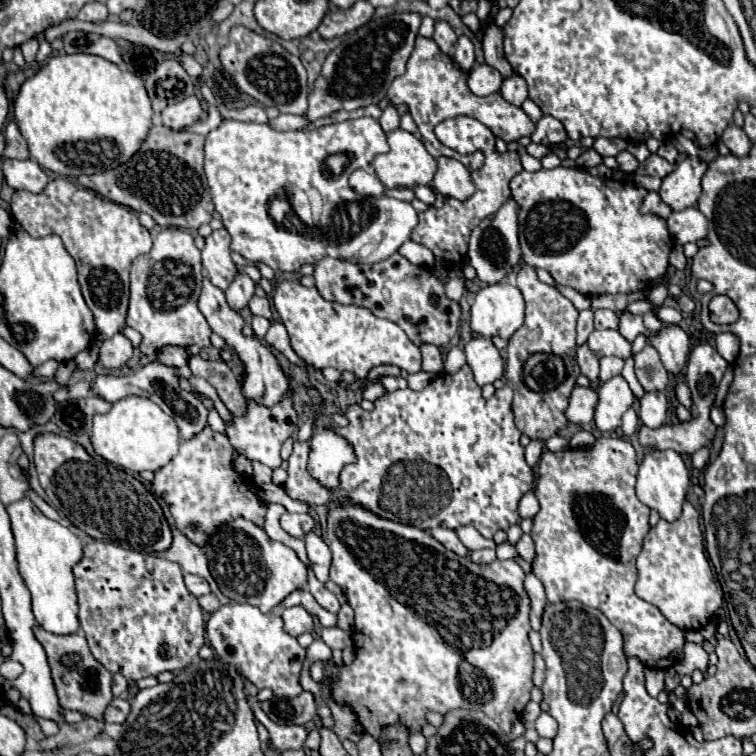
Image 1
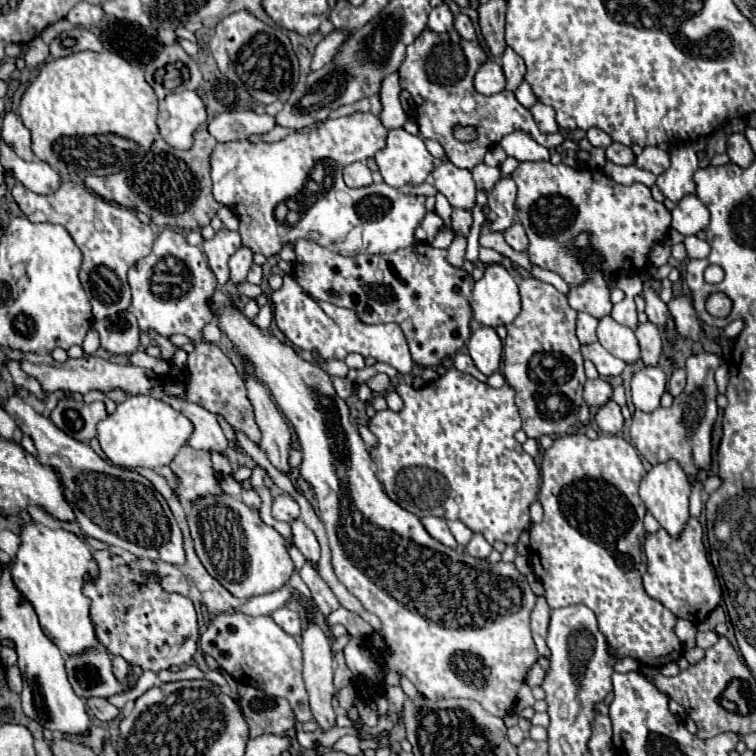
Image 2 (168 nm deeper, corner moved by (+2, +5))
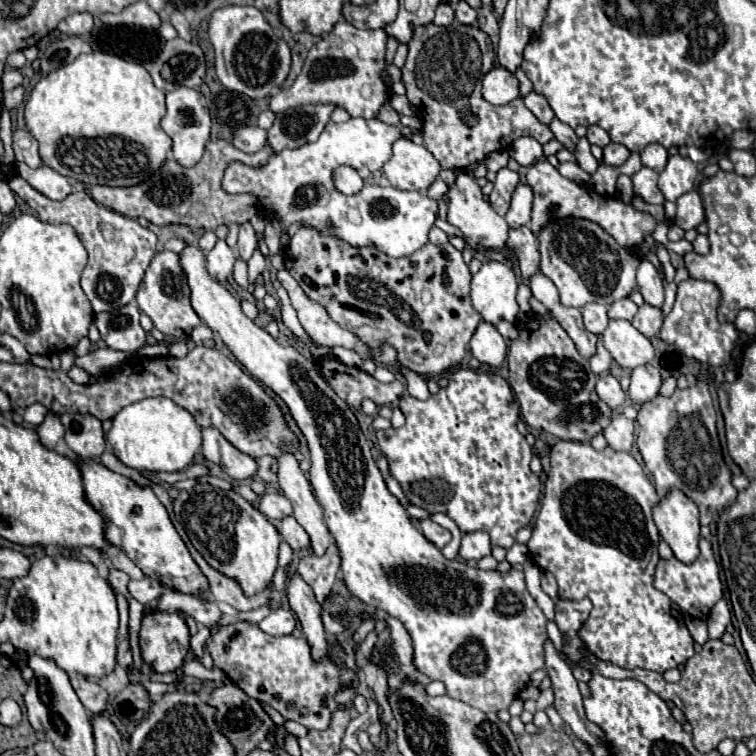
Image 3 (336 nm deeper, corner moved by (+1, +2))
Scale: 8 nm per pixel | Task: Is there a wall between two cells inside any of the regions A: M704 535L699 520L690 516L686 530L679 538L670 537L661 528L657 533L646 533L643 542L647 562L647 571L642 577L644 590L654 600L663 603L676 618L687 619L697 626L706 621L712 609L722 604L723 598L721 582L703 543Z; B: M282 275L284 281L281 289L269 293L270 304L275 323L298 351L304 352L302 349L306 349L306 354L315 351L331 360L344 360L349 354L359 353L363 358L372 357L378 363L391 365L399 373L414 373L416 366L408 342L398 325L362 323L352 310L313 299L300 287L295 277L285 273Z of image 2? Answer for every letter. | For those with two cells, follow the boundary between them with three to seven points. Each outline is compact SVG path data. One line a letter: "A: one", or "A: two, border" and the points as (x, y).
A: one
B: one

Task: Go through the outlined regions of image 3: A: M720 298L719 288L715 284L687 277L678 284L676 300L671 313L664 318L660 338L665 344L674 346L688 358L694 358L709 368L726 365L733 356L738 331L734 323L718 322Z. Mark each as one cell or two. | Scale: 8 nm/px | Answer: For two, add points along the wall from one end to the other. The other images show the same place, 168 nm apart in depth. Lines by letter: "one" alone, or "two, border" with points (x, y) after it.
A: one

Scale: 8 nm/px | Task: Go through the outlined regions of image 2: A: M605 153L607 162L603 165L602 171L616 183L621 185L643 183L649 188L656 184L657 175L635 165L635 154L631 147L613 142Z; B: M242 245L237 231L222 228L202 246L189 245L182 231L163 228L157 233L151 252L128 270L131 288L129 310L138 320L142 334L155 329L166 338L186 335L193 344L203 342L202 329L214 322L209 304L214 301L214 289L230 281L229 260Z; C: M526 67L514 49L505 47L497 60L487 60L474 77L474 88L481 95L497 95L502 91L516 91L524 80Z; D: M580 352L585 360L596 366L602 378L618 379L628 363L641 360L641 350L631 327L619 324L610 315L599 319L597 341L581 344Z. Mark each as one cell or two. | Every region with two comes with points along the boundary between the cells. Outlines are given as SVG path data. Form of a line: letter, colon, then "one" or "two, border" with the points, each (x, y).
A: two, border (607, 161), (609, 160), (620, 165), (634, 164)
B: two, border (201, 246), (206, 264), (215, 277), (218, 288)
C: two, border (498, 59), (505, 77), (505, 89)
D: two, border (597, 339), (611, 354), (621, 358), (626, 364)

